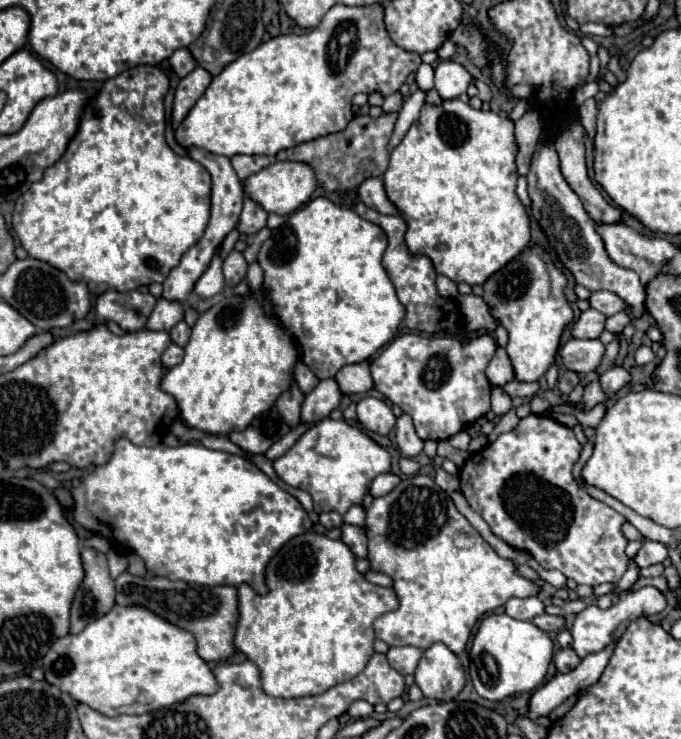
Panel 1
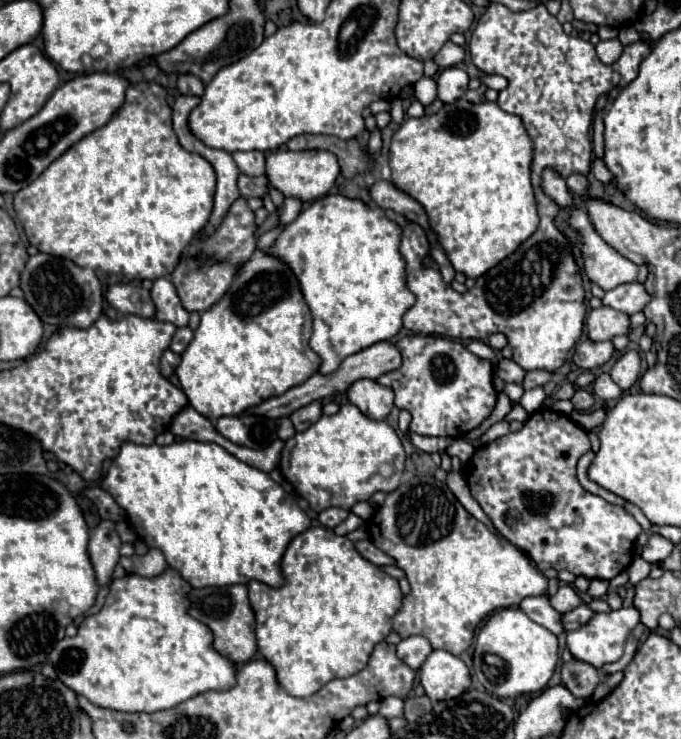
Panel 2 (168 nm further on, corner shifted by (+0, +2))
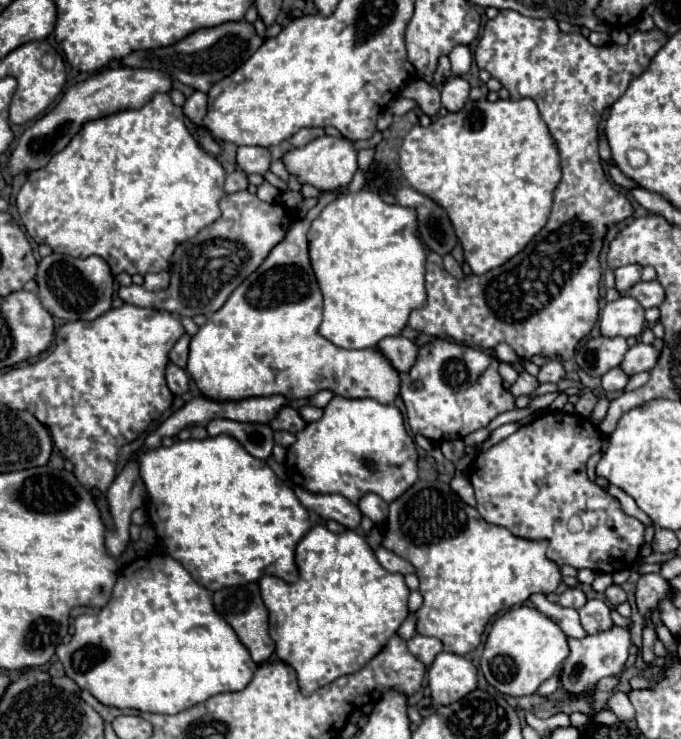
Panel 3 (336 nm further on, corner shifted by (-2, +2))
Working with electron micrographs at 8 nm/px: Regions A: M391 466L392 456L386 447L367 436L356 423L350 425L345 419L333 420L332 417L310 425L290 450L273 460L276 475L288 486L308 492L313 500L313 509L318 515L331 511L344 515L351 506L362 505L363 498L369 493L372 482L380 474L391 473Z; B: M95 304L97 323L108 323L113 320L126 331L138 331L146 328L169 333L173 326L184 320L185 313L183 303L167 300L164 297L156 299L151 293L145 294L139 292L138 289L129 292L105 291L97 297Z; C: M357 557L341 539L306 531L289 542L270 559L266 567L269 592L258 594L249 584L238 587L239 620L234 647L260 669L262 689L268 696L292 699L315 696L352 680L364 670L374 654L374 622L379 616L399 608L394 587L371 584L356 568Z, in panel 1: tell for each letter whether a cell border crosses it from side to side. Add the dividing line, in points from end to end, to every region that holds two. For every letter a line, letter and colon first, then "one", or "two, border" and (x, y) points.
A: one
B: two, border (157, 299), (147, 317), (145, 327)
C: one

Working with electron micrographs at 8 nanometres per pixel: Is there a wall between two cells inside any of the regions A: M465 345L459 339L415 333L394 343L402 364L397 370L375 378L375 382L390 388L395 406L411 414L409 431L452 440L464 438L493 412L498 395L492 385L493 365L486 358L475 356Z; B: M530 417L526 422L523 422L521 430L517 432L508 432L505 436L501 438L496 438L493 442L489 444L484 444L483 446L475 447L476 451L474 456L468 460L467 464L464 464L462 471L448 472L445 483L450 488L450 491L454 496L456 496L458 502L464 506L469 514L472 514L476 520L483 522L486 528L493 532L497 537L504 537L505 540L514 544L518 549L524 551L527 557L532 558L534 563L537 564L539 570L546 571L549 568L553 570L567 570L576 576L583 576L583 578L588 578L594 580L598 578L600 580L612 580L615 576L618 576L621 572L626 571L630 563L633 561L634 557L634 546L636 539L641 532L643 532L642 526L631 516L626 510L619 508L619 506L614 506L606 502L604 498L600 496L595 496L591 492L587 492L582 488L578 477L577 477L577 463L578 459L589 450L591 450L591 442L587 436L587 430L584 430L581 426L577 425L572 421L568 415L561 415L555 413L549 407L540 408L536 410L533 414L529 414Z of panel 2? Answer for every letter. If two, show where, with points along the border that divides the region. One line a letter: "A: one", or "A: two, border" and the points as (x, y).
A: one
B: two, border (462, 471), (462, 476), (470, 494), (501, 536)

